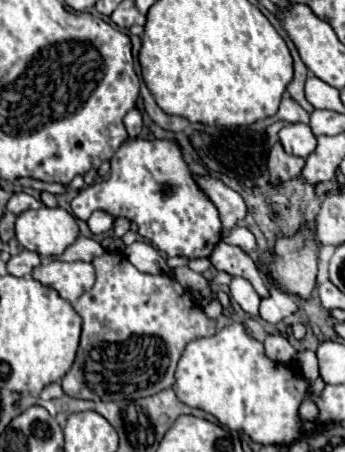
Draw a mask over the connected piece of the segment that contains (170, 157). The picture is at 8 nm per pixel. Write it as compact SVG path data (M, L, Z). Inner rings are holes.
M128 138L110 160L110 178L80 190L70 202L78 220L88 220L94 210L124 216L136 224L138 234L168 256L208 258L222 240L222 222L214 202L198 188L176 140Z

